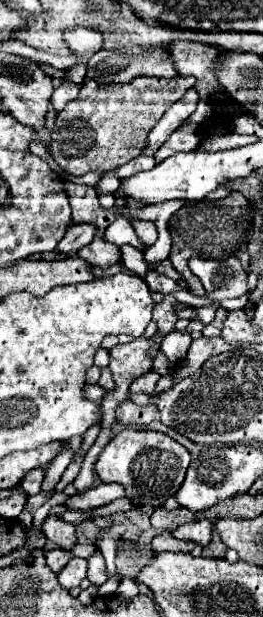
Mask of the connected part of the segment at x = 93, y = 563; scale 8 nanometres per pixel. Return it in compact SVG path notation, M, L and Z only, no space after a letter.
M101 550L93 552L89 556L89 570L87 570L87 578L91 580L91 584L95 586L101 586L105 580L107 580L107 572L105 572L105 560L103 560L103 554Z

